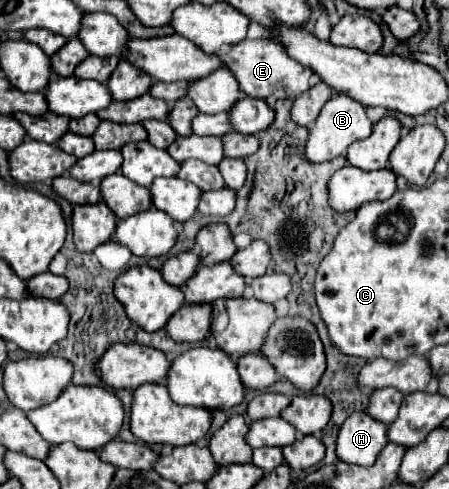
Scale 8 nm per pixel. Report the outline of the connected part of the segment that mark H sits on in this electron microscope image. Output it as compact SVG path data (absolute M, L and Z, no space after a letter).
M357 412L343 422L337 434L337 456L349 464L371 466L387 442L387 426L367 412Z

